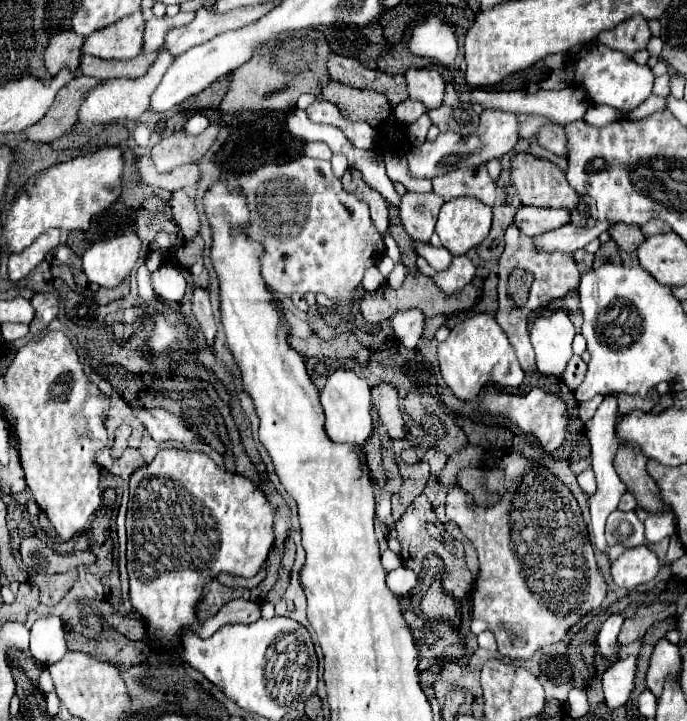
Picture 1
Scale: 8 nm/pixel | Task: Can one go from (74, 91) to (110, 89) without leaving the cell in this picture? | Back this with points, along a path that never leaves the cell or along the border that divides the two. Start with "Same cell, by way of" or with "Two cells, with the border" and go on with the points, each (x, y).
Two cells, with the border (71, 132), (78, 122), (78, 111), (81, 107), (81, 102), (93, 88), (100, 86), (102, 81)

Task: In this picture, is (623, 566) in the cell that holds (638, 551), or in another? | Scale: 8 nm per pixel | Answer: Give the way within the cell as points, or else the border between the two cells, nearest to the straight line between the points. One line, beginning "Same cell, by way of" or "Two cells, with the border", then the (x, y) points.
Same cell, by way of (629, 560)

